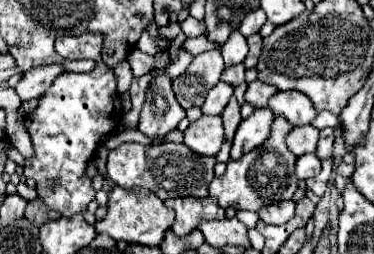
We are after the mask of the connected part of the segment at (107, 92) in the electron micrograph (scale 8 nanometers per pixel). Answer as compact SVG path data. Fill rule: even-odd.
M101 59L89 73L61 73L53 81L53 85L41 95L37 109L29 113L25 121L33 143L33 157L25 159L23 175L35 181L37 195L49 209L59 211L63 217L73 217L87 209L87 205L95 199L93 179L87 177L87 165L93 159L101 137L109 135L119 123L121 123L121 101L117 97L115 75L113 69L103 65Z

